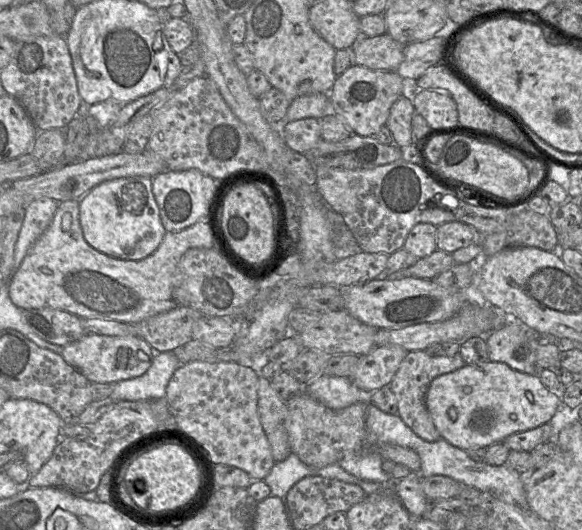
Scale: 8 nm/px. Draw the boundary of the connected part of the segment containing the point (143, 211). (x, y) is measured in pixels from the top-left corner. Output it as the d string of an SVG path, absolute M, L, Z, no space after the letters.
M134 176L104 181L79 200L80 224L85 240L96 250L123 260L151 255L167 233L152 191L153 177Z

